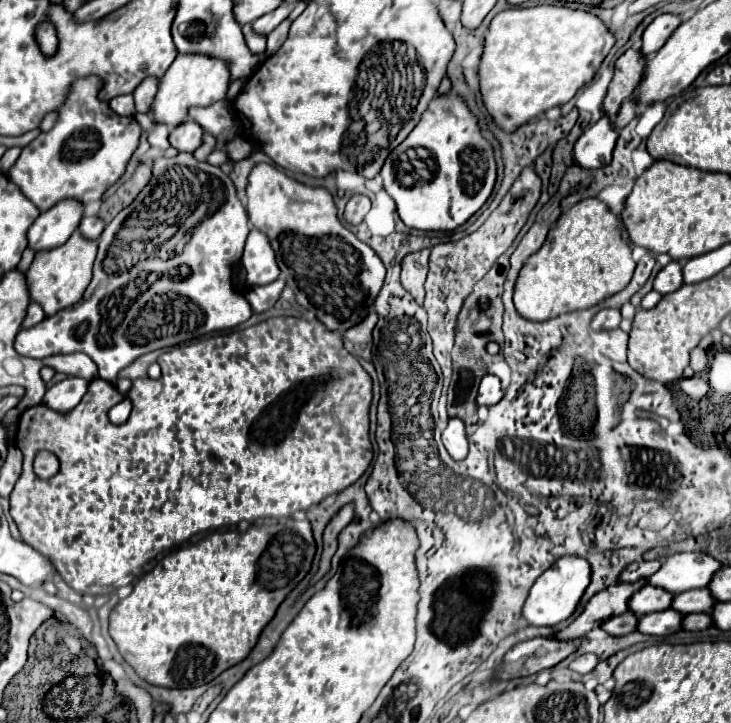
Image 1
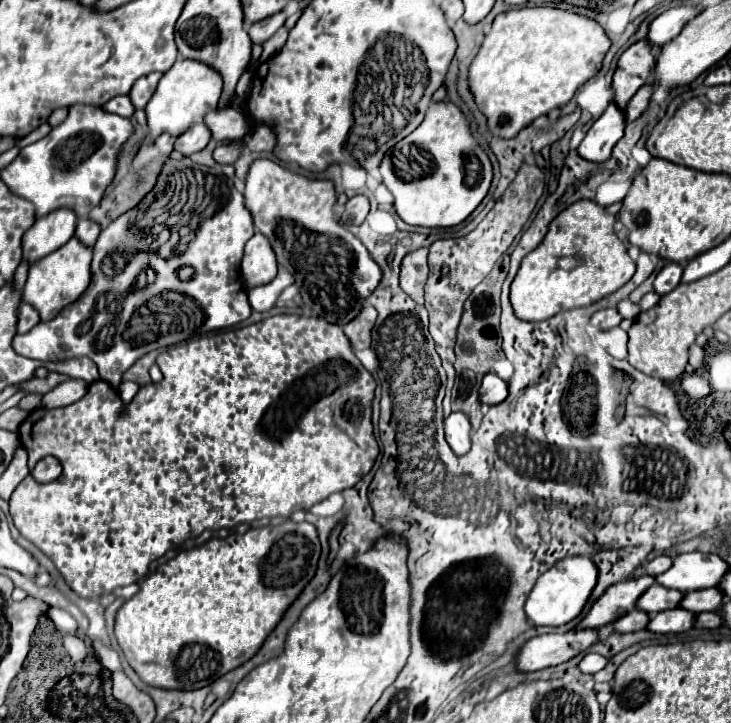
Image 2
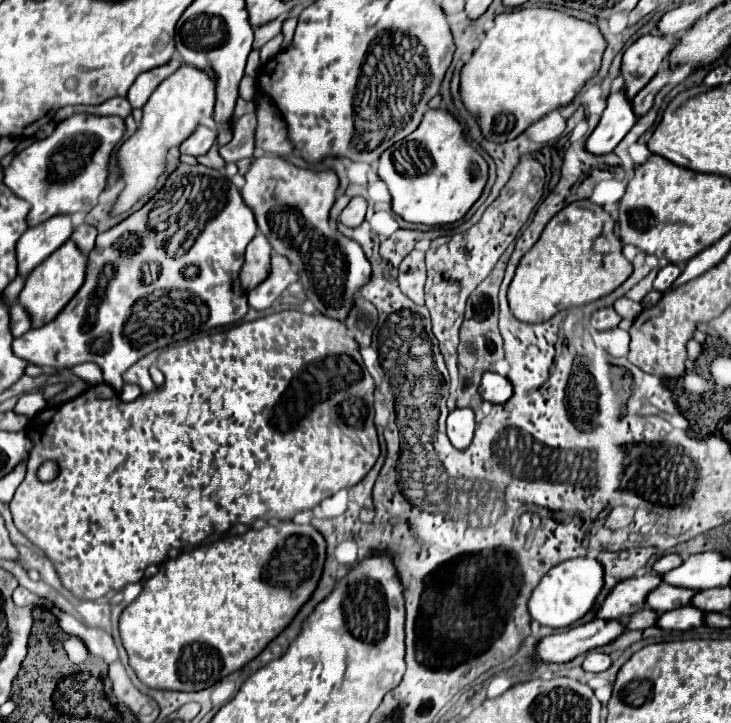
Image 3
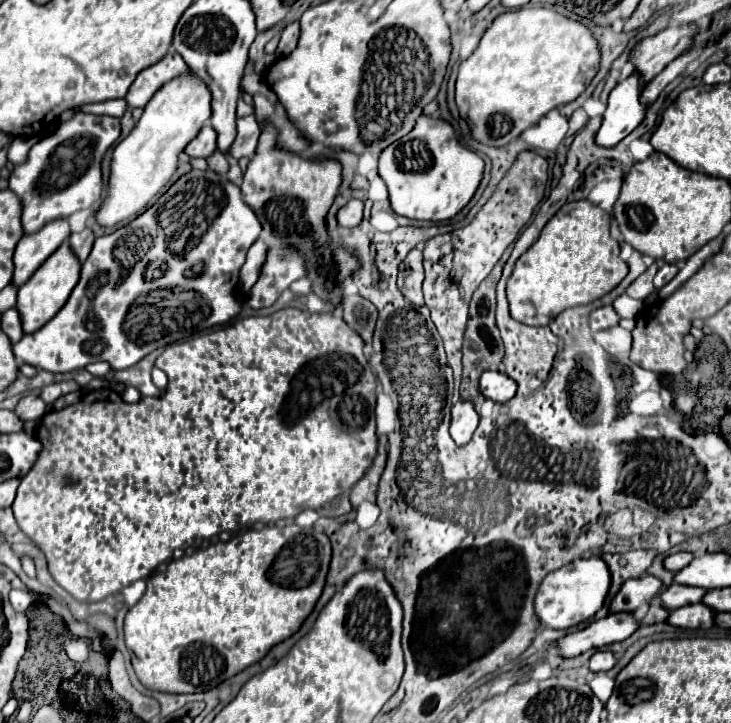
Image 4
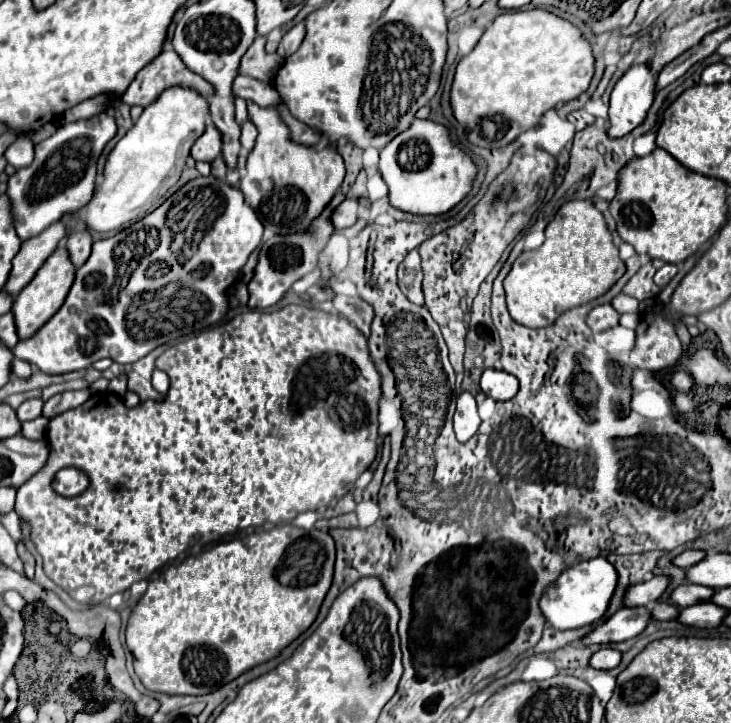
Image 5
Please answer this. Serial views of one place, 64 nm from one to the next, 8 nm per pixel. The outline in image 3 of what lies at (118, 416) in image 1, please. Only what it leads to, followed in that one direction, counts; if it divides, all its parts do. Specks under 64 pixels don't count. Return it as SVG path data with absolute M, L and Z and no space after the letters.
M124 384L119 396L122 401L130 402L137 399L141 394L142 391L139 386L136 386L135 384Z

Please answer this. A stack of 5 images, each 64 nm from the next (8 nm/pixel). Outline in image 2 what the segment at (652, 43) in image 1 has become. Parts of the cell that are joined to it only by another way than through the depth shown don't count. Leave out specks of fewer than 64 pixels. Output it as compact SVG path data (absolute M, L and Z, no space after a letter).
M678 6L672 10L666 10L660 14L652 24L648 32L648 40L654 42L656 46L662 46L670 40L674 40L680 30L696 16L700 14L700 6Z

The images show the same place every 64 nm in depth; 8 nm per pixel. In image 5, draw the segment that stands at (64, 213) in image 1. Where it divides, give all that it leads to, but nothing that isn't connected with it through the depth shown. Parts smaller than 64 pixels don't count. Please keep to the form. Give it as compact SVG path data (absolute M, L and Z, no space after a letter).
M56 222L36 238L22 242L20 254L16 254L16 258L12 260L12 270L10 270L8 282L4 284L4 292L10 296L20 294L20 290L34 278L42 262L56 250L58 242L64 236L66 236L66 226L62 222Z

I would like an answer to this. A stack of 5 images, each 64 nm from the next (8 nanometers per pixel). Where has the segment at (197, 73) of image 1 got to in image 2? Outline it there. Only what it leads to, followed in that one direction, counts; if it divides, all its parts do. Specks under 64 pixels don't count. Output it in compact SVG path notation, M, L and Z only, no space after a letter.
M178 58L178 62L162 76L158 82L158 88L154 96L150 98L146 106L146 138L144 146L152 146L158 136L164 132L176 140L180 134L184 134L194 122L200 122L208 112L216 110L216 102L220 98L220 74L212 70L210 66L204 66L202 62L190 62L184 58Z

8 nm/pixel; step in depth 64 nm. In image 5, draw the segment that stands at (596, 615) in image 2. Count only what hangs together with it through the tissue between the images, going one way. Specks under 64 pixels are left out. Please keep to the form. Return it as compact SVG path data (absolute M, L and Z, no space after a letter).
M654 576L650 582L642 582L640 586L632 586L628 590L628 598L624 598L624 606L648 606L650 602L658 600L664 590L668 588L670 578L668 576Z

